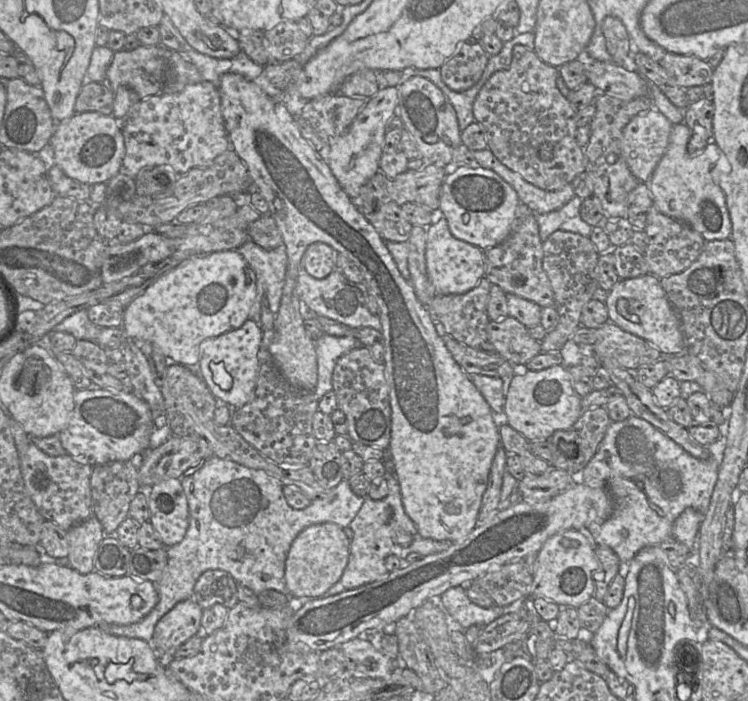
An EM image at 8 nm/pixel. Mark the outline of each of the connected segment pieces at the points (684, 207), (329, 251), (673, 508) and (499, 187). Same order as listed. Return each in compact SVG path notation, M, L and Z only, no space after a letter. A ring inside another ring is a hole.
M685 122L673 125L668 148L648 181L653 206L662 214L689 225L706 242L729 239L732 223L725 194L712 177L712 166L725 154L714 141L708 142L699 155L690 154L688 144L692 134Z
M315 242L304 252L300 265L314 278L323 279L335 268L338 252L328 244Z
M633 414L625 420L611 422L597 452L579 473L579 482L592 488L606 489L614 502L614 510L608 519L586 527L592 541L611 548L621 563L629 563L642 549L674 540L673 522L686 508L705 514L709 507L719 470L717 461L710 454L706 460L690 455L651 423Z
M453 166L442 183L439 209L455 238L485 251L502 243L511 234L518 222L515 212L519 203L513 187L494 171L482 167Z

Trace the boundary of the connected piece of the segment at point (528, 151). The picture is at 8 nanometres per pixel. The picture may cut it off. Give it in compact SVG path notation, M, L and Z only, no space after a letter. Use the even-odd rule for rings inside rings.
M516 45L512 51L510 67L493 73L480 89L473 104L475 122L485 130L488 149L510 170L547 191L556 191L572 184L574 179L586 170L585 151L576 141L577 111L557 88L558 74L556 67L544 63L534 51Z

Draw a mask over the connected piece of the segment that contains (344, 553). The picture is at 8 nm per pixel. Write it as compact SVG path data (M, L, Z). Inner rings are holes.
M334 523L315 524L305 528L293 541L285 565L288 594L319 598L341 578L349 559L351 540L344 528Z

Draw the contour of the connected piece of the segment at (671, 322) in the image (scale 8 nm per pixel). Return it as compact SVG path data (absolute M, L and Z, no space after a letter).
M646 274L637 278L619 280L609 291L605 304L610 322L649 342L662 355L685 352L680 320L668 301L660 279L656 276Z

